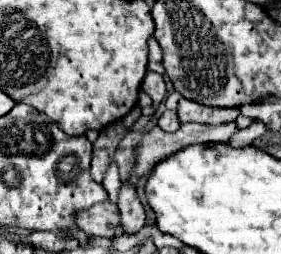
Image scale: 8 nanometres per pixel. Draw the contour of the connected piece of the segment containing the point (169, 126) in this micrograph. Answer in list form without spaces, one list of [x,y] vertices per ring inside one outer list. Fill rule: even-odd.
[[[166,110],[160,118],[158,118],[158,126],[162,128],[162,130],[166,130],[166,132],[174,132],[174,130],[178,130],[178,126],[180,126],[180,122],[178,122],[178,116],[176,116],[176,112],[170,112],[170,110]]]

